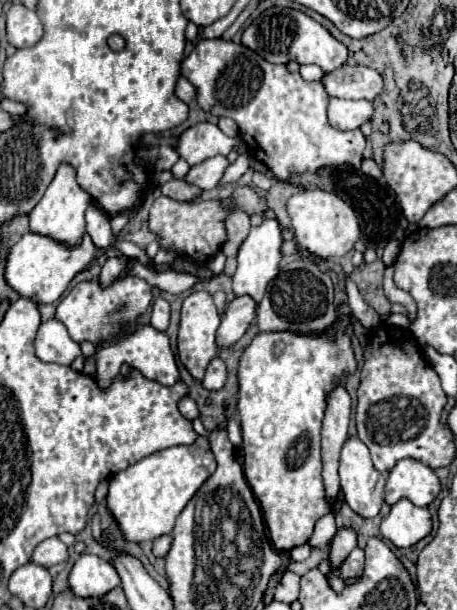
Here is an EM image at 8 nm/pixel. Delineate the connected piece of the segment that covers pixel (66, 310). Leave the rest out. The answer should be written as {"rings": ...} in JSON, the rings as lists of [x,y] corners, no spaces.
{"rings":[[[125,278],[125,280],[115,280],[109,288],[101,288],[97,280],[91,282],[81,282],[77,284],[57,306],[55,318],[61,320],[69,336],[75,342],[89,340],[93,344],[97,342],[113,342],[115,336],[123,334],[127,328],[133,328],[139,322],[139,316],[151,306],[153,294],[151,286],[141,280],[141,278]]]}

